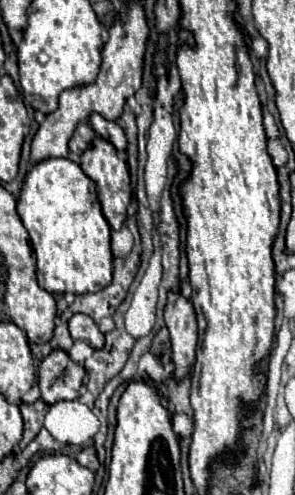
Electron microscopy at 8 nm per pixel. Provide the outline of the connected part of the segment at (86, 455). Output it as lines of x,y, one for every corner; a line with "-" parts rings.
86,447
86,449
82,449
82,451
78,453
76,459
78,459
80,465
84,465
84,467
88,467
88,469
92,469
92,471
96,471
96,469
100,467
98,457
96,457
96,449
94,449
94,447

